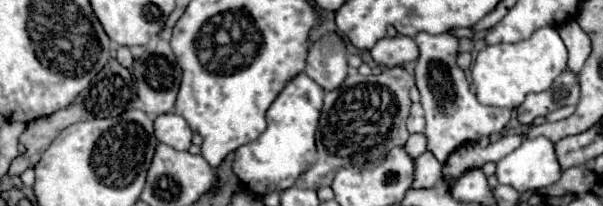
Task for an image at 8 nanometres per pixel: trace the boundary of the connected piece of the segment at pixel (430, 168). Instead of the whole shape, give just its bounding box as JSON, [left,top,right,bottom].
[414,151,442,189]

